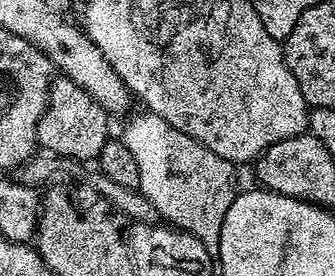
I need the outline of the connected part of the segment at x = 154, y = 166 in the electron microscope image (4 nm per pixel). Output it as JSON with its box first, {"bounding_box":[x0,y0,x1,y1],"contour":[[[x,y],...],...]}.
{"bounding_box":[122,113,234,257],"contour":[[[151,113],[136,116],[124,127],[122,138],[126,149],[134,153],[134,161],[138,161],[138,177],[140,194],[145,195],[150,201],[153,212],[157,216],[168,219],[171,226],[187,231],[189,235],[195,235],[202,241],[208,254],[216,257],[220,254],[220,230],[222,221],[226,217],[226,209],[232,204],[234,190],[232,191],[233,164],[227,163],[222,157],[218,157],[212,151],[207,151],[203,145],[183,135],[181,131],[169,129],[163,122],[157,120]]]}

